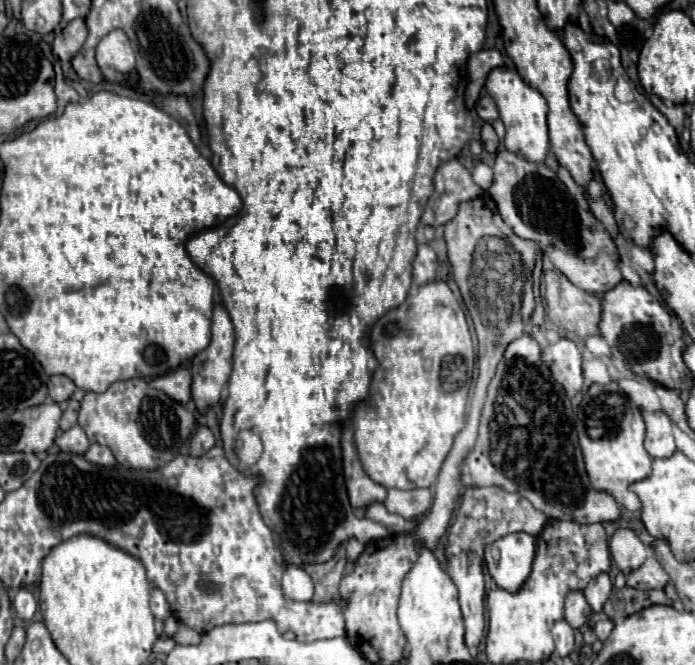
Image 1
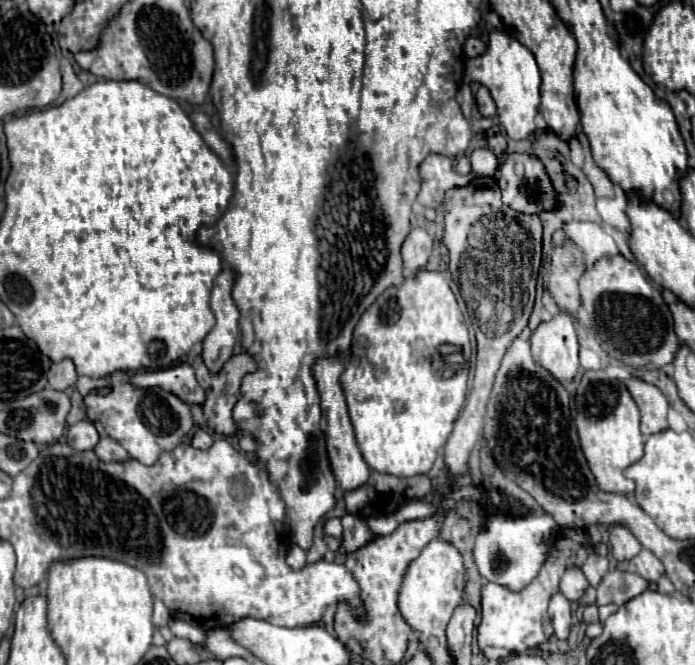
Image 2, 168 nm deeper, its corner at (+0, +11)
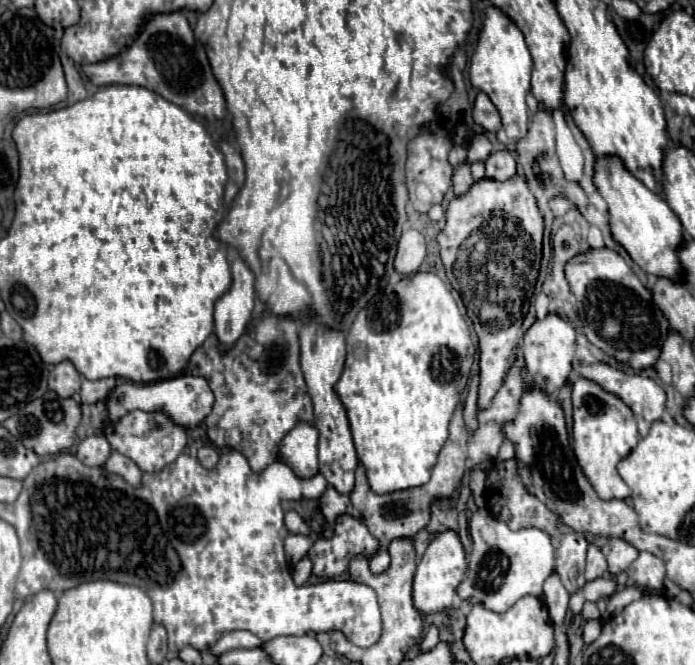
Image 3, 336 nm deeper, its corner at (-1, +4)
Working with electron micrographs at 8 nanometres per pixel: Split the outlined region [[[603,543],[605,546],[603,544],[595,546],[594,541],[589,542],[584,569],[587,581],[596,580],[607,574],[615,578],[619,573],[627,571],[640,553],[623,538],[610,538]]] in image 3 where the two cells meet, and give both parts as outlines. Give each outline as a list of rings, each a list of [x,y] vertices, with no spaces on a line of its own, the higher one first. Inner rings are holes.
[[[610,538],[603,543],[605,546],[601,544],[600,549],[607,559],[608,574],[611,578],[627,571],[627,568],[634,563],[640,553],[635,546],[631,546],[623,538]]]
[[[594,541],[589,542],[586,555],[584,576],[587,581],[596,580],[599,577],[607,576],[608,564],[599,544],[595,546]]]

